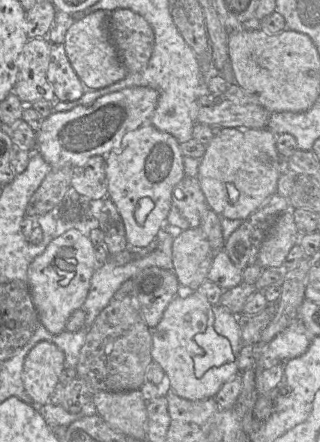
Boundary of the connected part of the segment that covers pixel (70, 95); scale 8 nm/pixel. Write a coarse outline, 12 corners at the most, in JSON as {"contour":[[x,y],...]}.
{"contour":[[51,43],[47,81],[55,101],[75,101],[84,86],[63,43]]}

